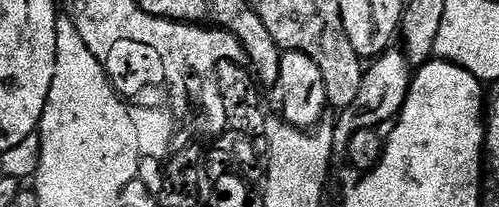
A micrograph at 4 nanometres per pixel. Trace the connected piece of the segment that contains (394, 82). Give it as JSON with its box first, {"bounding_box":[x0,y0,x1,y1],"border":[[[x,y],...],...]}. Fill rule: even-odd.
{"bounding_box":[332,46,412,157],"border":[[[393,46],[376,57],[369,68],[364,71],[362,82],[355,98],[338,113],[338,120],[334,121],[332,134],[332,150],[336,157],[344,157],[349,150],[350,139],[365,129],[376,129],[381,124],[390,123],[405,104],[406,94],[412,80],[410,61],[406,53]]]}

